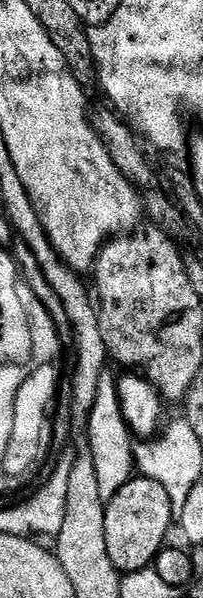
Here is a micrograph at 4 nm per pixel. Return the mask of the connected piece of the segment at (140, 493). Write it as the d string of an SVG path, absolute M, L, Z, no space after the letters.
M142 475L133 477L105 505L105 541L109 559L120 574L146 570L166 544L175 508L165 486Z

